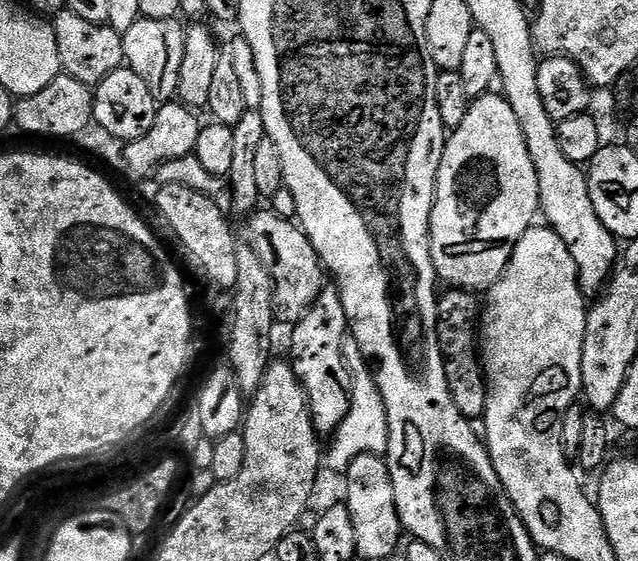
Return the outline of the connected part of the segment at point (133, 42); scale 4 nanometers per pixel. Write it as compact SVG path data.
M139 17L133 28L125 31L123 36L123 61L126 69L133 71L141 80L145 80L145 88L153 92L156 103L172 101L178 95L181 80L181 60L185 55L184 23L170 18L169 20L149 20Z

